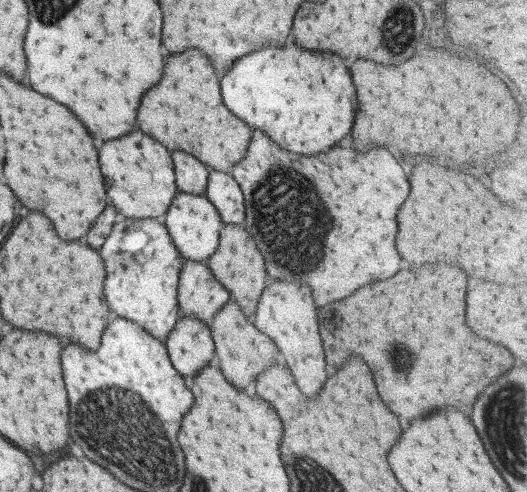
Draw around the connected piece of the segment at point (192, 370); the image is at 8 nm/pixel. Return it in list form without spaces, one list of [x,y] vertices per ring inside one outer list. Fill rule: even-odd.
[[[184,315],[177,320],[164,344],[173,367],[185,377],[193,377],[215,355],[209,326]]]

